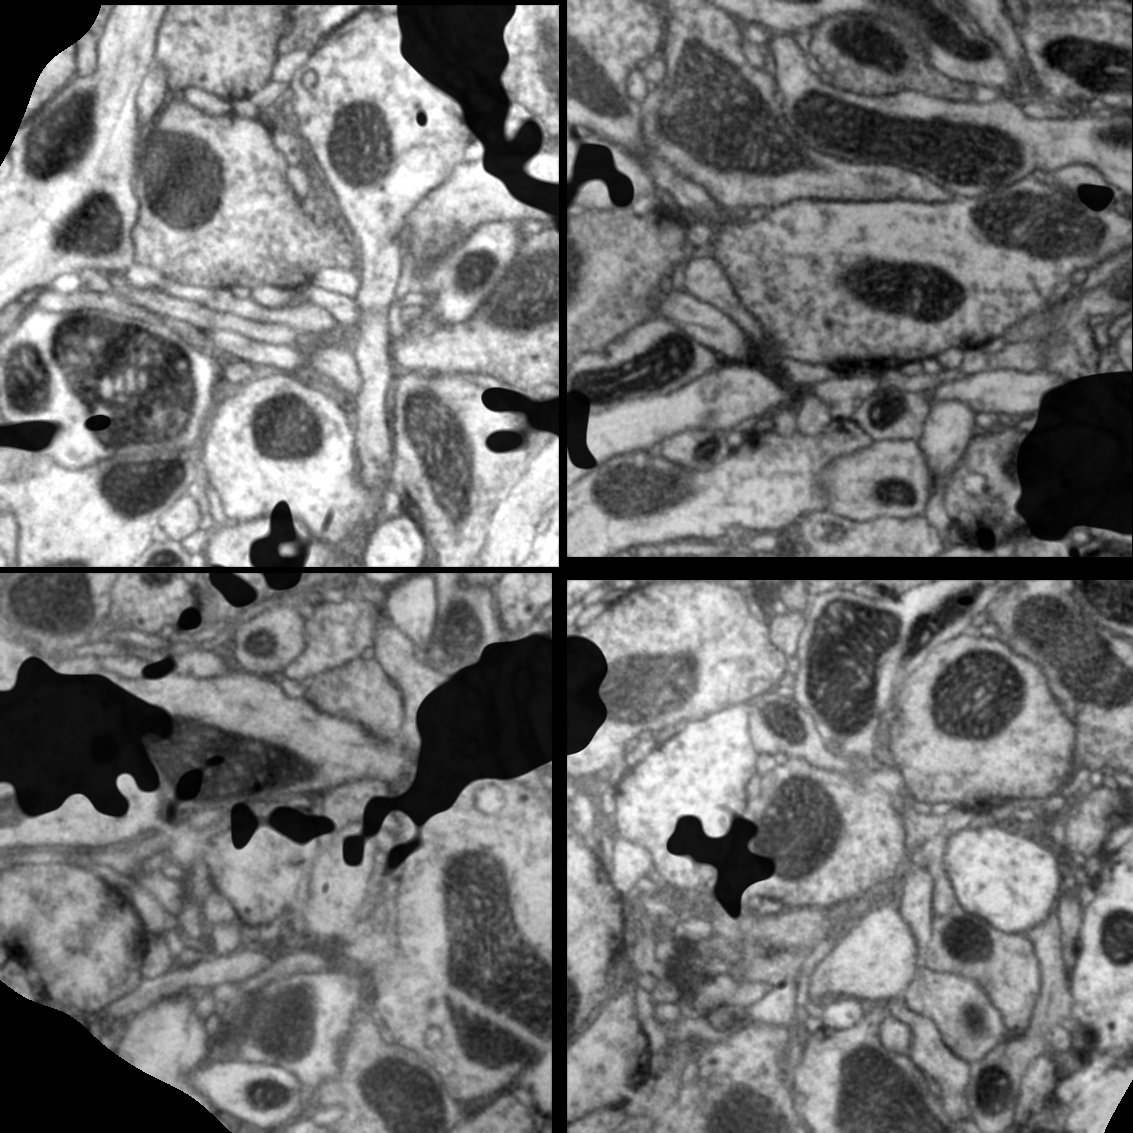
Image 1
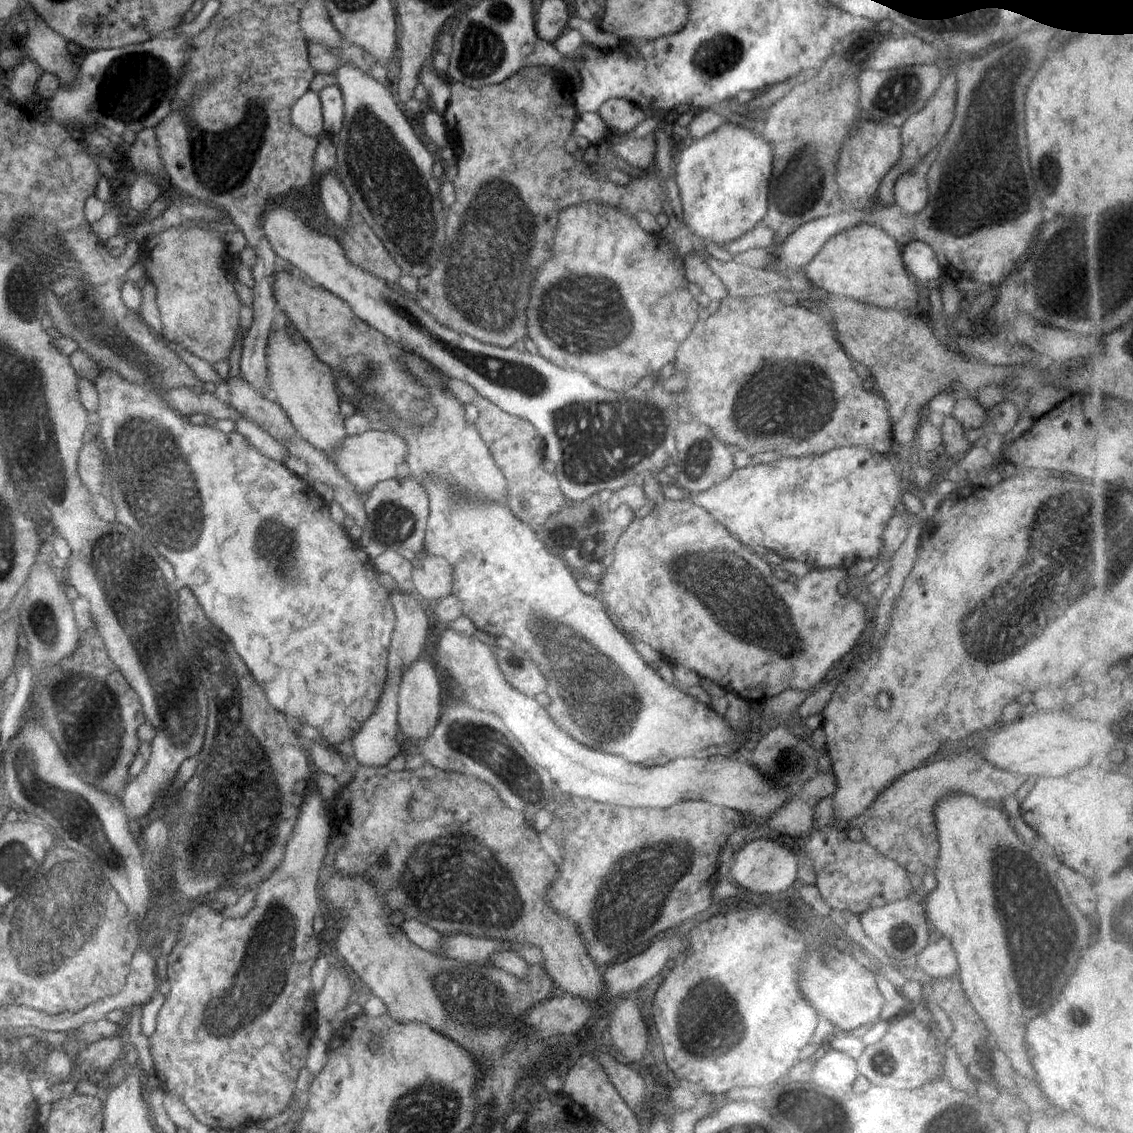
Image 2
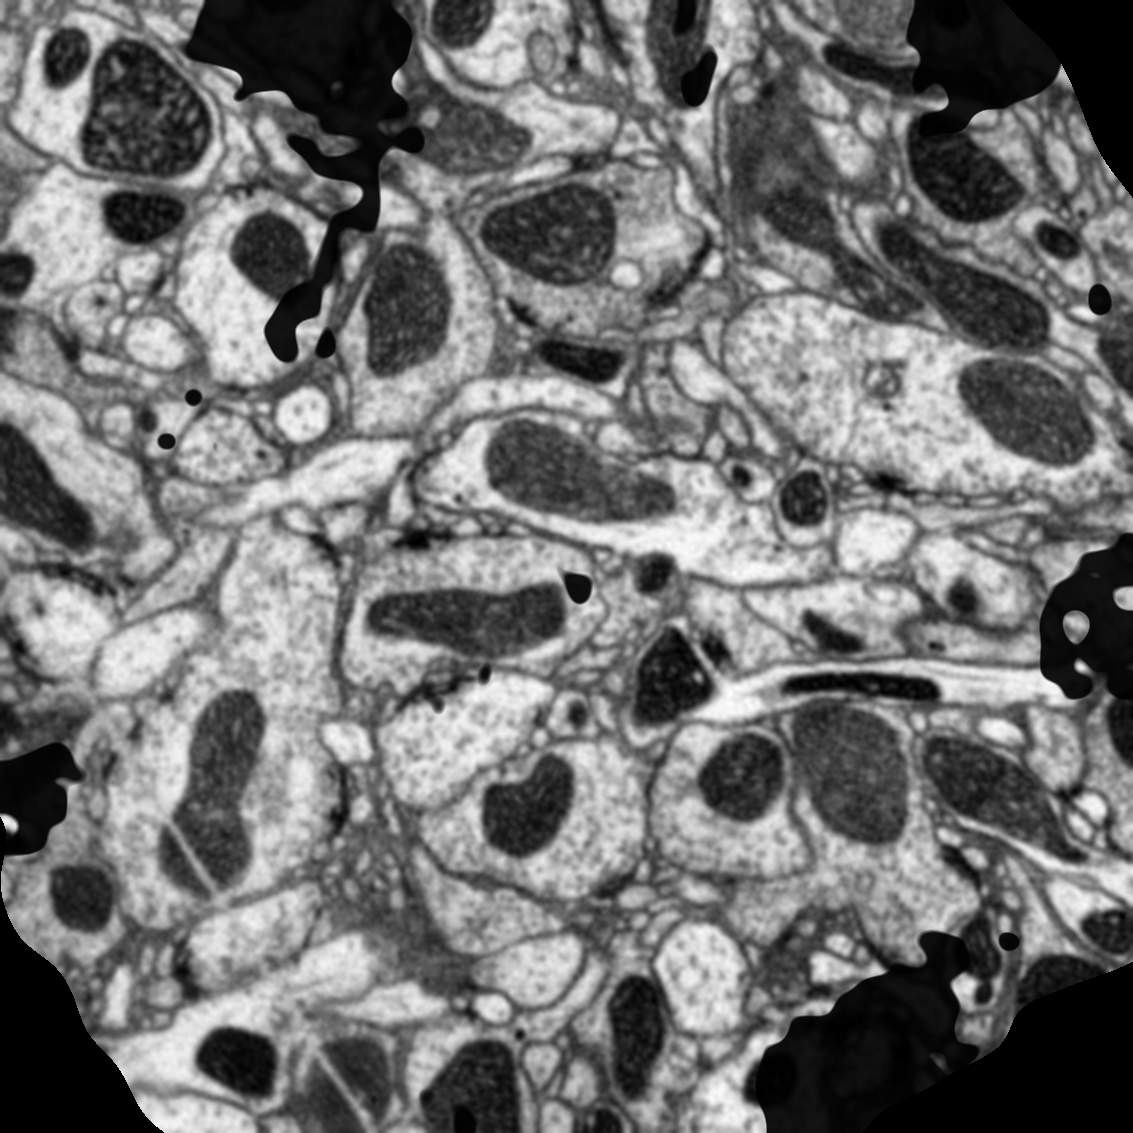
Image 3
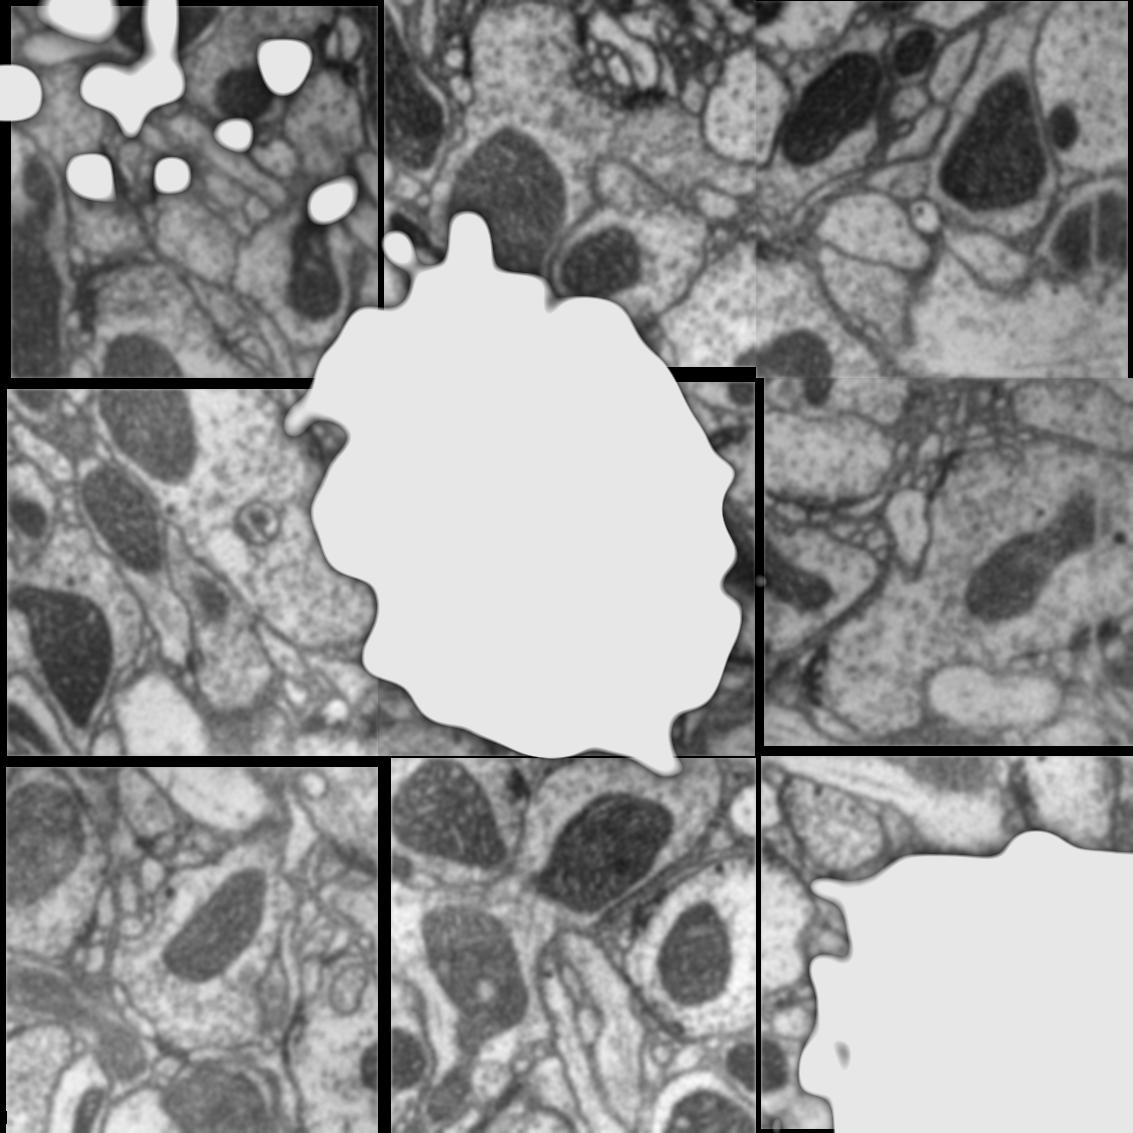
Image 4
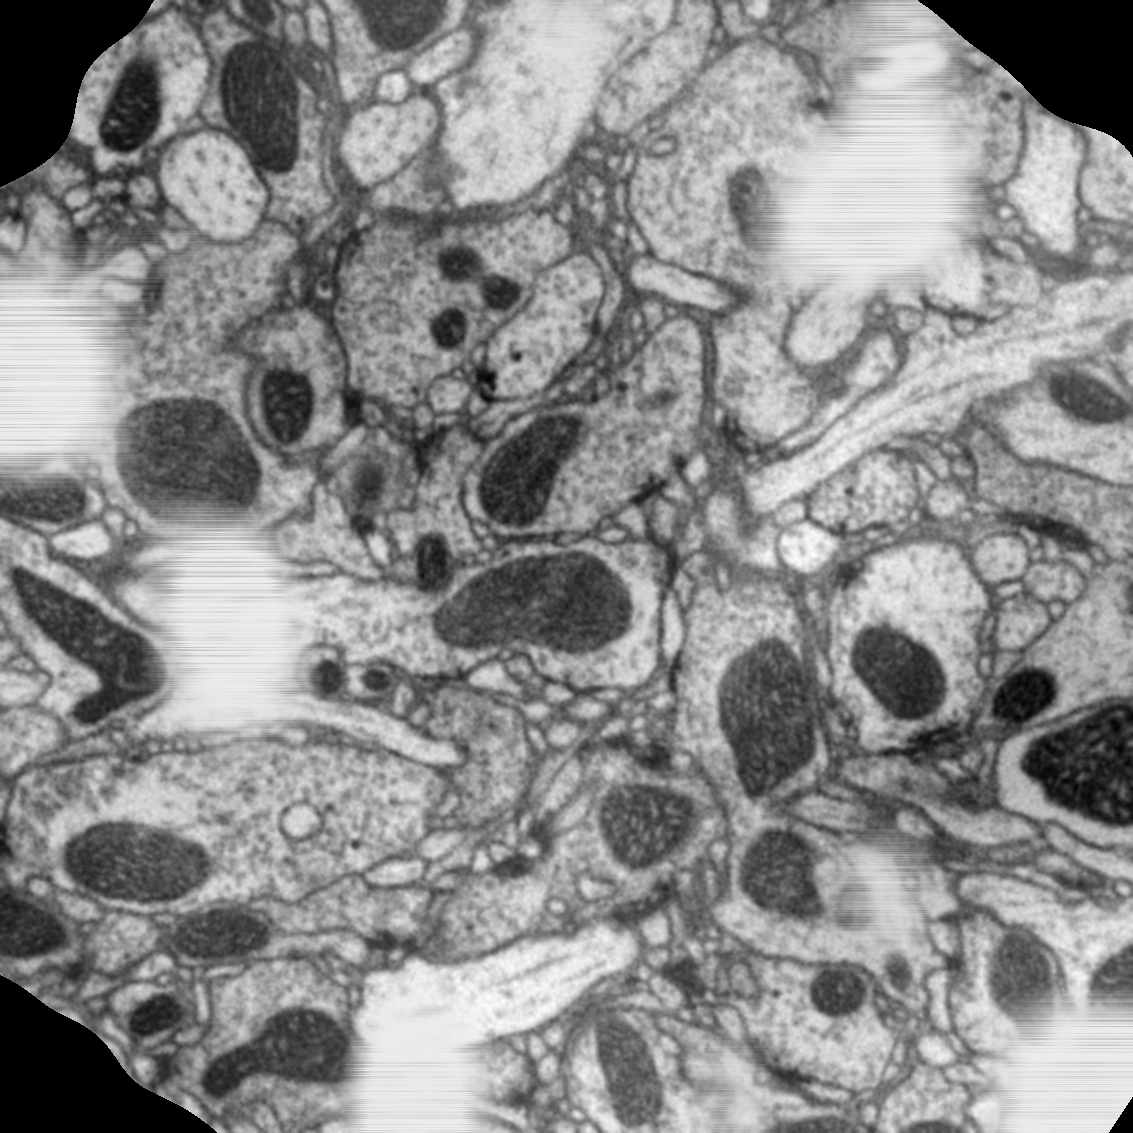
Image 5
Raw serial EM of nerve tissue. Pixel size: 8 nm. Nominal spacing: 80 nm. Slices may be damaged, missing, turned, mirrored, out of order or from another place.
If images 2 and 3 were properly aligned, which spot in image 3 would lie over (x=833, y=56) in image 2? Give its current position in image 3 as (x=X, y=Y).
(x=674, y=1131)

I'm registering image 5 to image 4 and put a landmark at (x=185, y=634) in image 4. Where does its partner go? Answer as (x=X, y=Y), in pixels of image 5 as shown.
(x=358, y=941)

